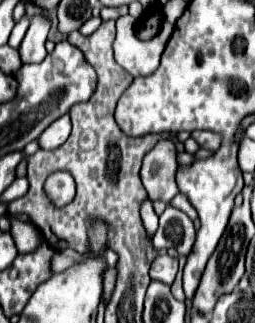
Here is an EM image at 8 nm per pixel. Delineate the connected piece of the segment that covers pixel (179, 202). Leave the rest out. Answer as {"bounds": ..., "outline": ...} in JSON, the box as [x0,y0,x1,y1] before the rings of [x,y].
{"bounds":[169,194,197,220],"outline":[[[177,194],[171,202],[169,202],[169,206],[173,206],[173,208],[179,208],[181,212],[185,212],[191,220],[195,220],[197,218],[197,214],[195,214],[195,208],[187,202],[187,198],[183,198],[183,194]]]}

